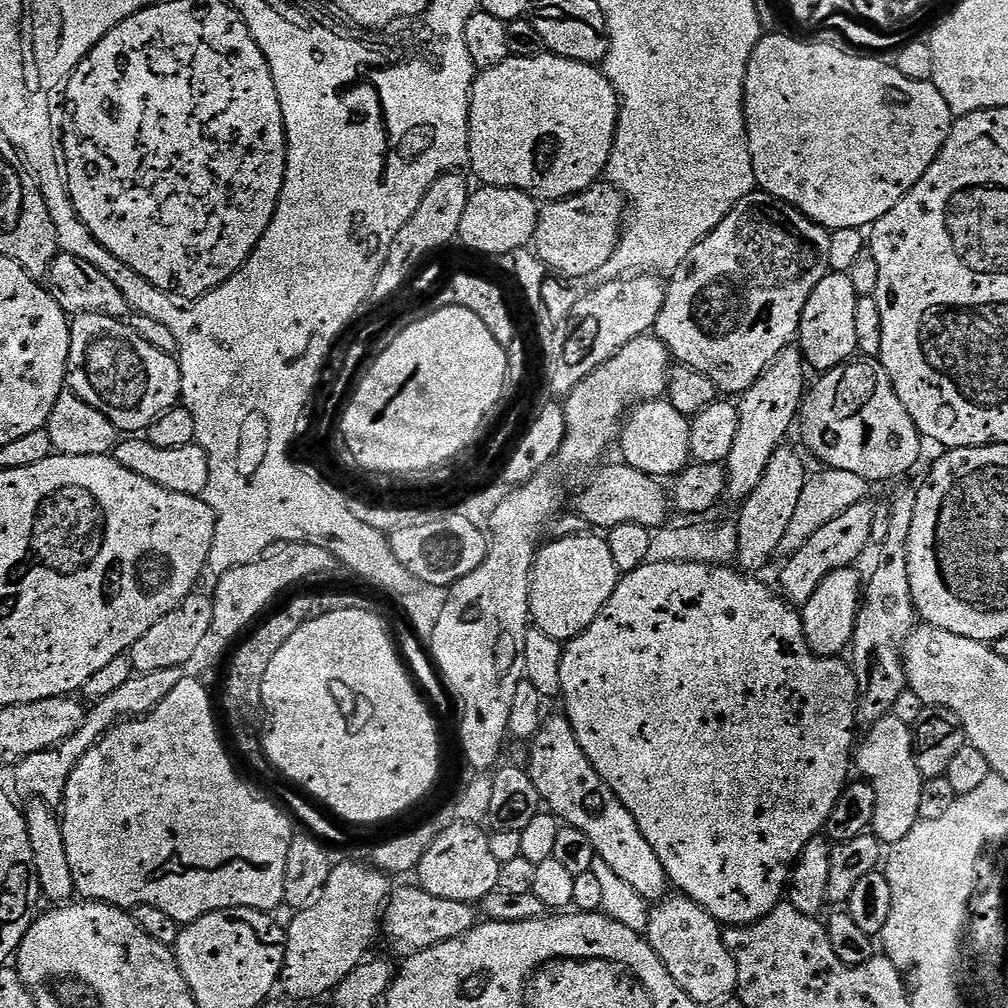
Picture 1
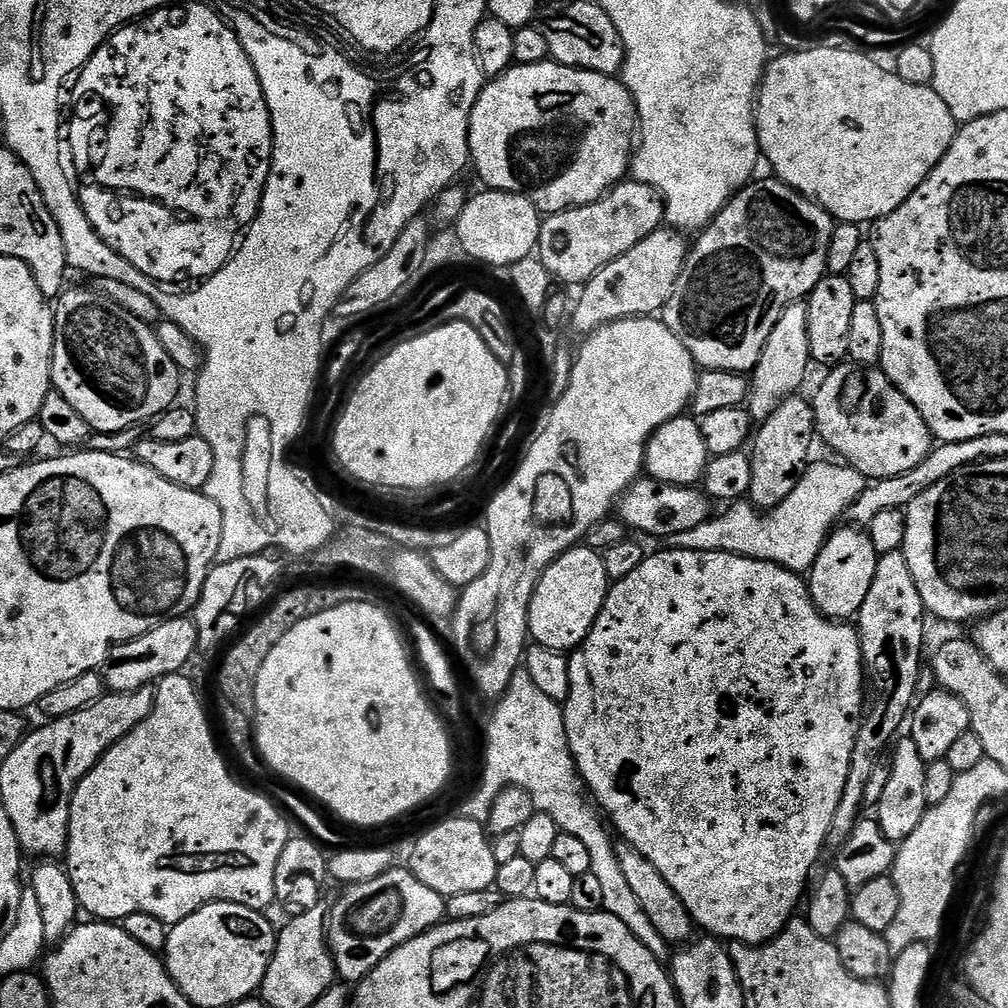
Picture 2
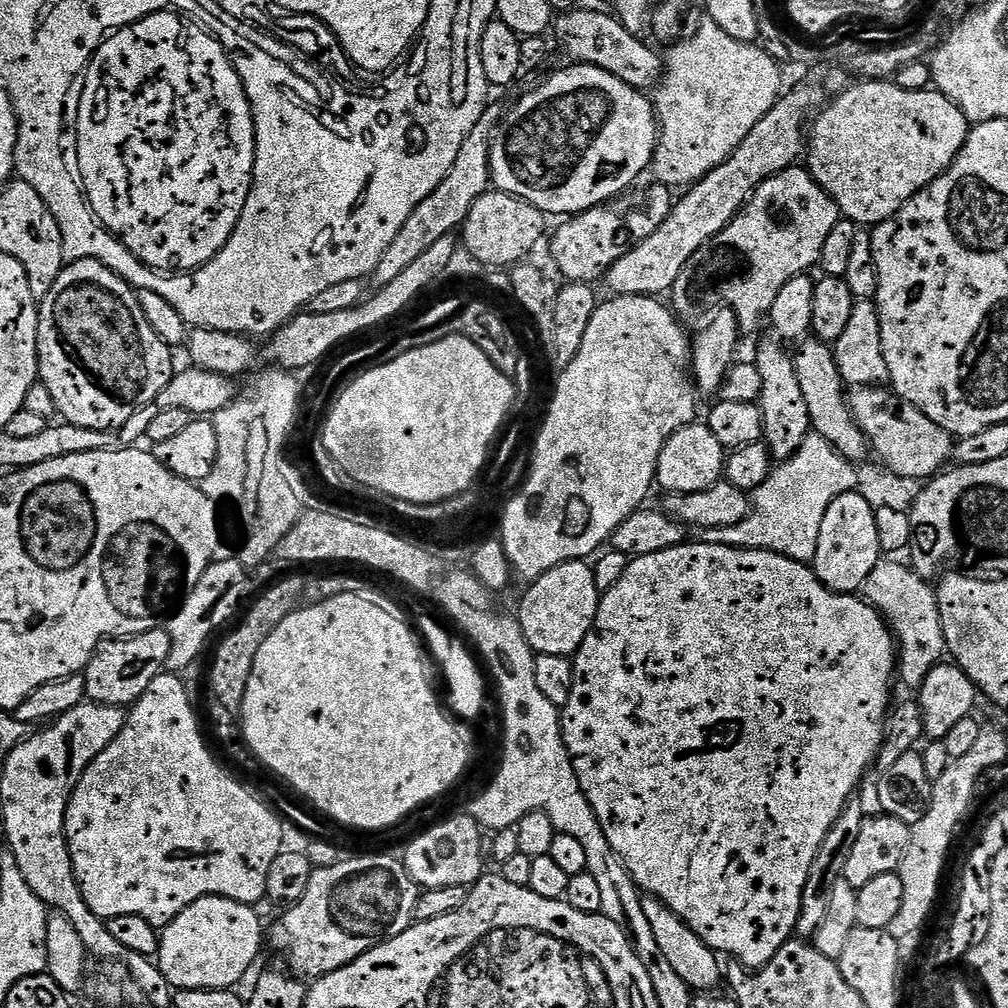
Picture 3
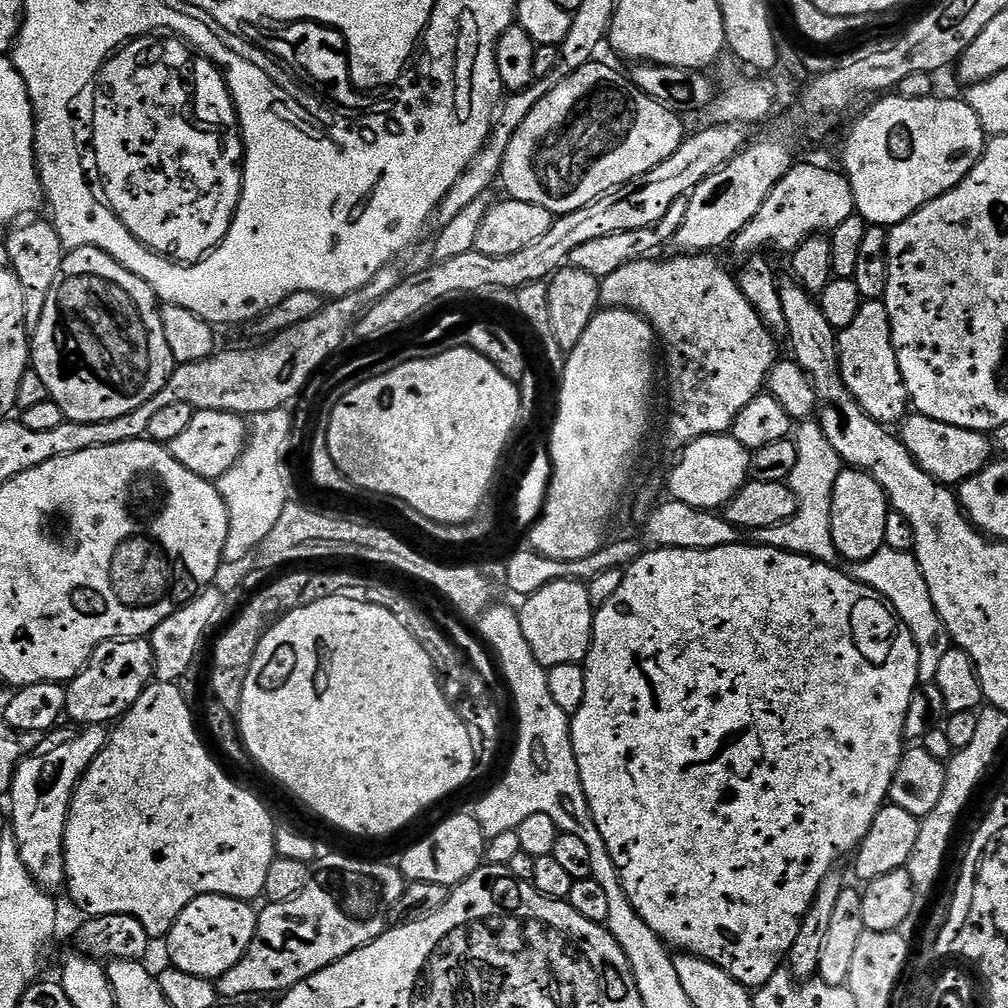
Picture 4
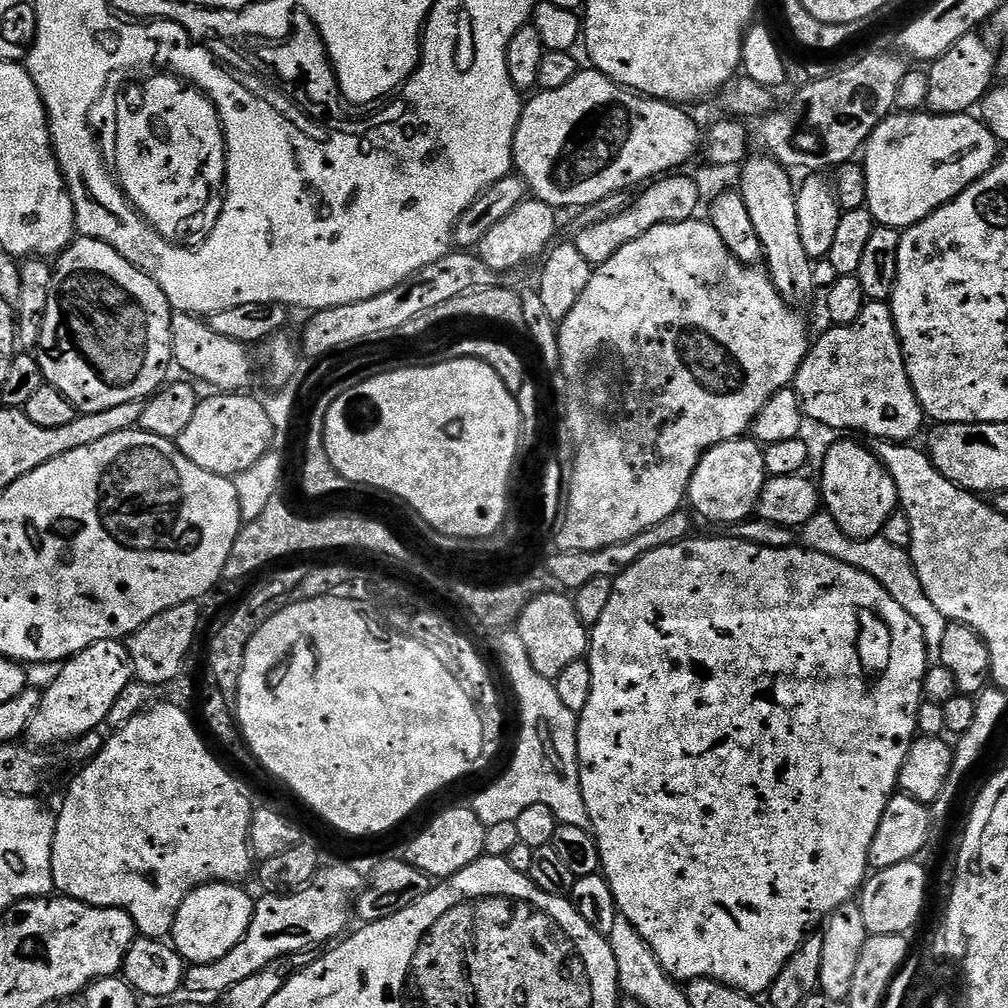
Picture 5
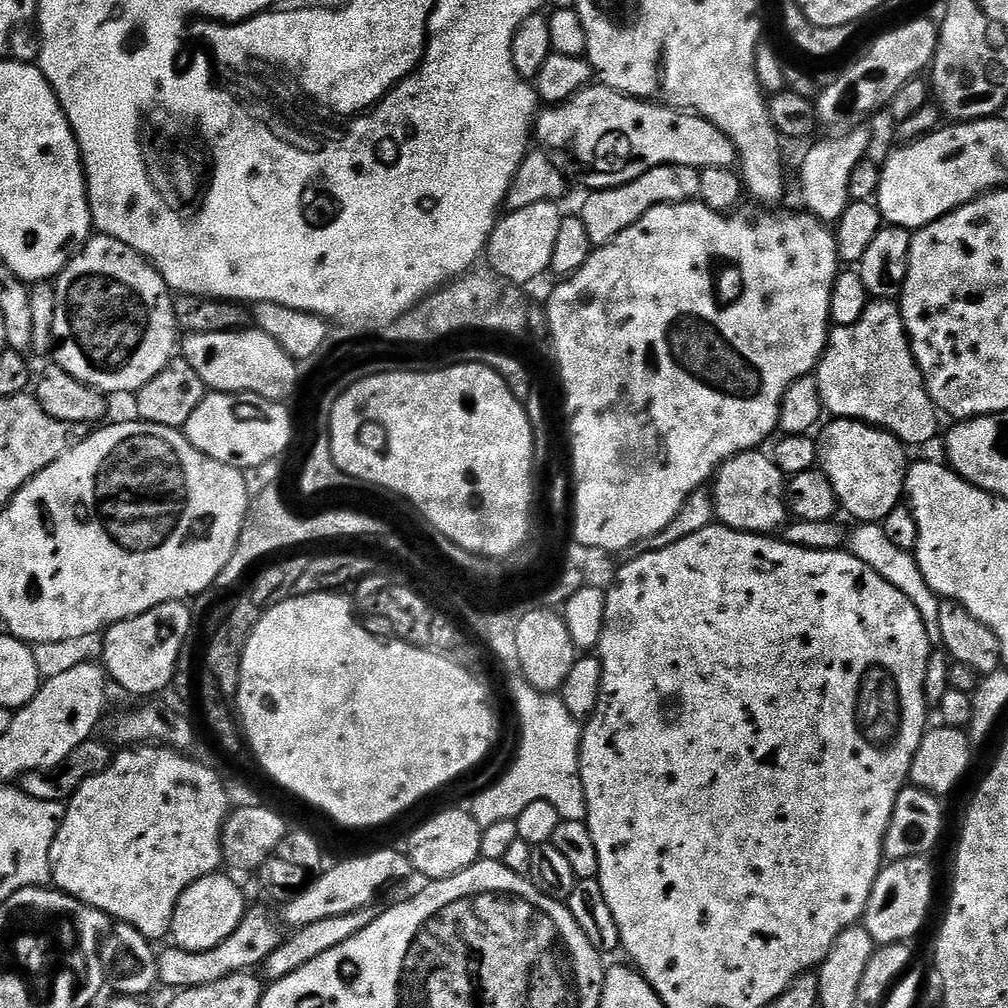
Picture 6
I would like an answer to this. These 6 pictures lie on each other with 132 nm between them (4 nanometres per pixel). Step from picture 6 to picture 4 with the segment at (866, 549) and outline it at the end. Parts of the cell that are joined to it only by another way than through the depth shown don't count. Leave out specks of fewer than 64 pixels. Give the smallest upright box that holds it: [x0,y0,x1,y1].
[754,419,950,684]

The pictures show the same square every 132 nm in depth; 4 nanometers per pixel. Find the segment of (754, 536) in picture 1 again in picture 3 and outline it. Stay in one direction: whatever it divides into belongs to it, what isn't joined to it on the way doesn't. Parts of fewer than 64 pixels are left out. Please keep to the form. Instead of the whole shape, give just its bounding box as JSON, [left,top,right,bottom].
[754,334,812,462]

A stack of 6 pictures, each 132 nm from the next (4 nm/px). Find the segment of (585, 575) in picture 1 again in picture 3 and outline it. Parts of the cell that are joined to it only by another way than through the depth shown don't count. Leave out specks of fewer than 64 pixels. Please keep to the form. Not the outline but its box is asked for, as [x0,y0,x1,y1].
[518,560,602,658]

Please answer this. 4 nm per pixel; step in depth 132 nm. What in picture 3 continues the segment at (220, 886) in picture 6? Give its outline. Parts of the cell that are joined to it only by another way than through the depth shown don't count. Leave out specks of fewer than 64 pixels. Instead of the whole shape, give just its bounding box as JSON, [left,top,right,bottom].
[158,896,266,990]

